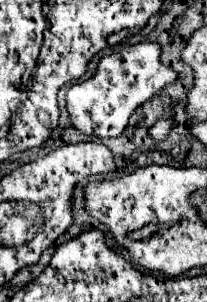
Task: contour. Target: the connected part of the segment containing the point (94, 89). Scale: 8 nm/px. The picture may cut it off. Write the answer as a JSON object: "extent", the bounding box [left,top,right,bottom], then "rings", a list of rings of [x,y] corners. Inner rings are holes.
{"extent":[67,42,175,138],"rings":[[[139,42],[135,46],[123,48],[121,52],[113,52],[101,58],[97,74],[83,82],[73,84],[67,90],[67,110],[71,124],[89,136],[99,138],[117,138],[125,130],[127,122],[135,106],[145,104],[151,96],[161,94],[165,86],[155,86],[163,82],[175,80],[175,70],[161,64],[161,46],[157,42]]]}

